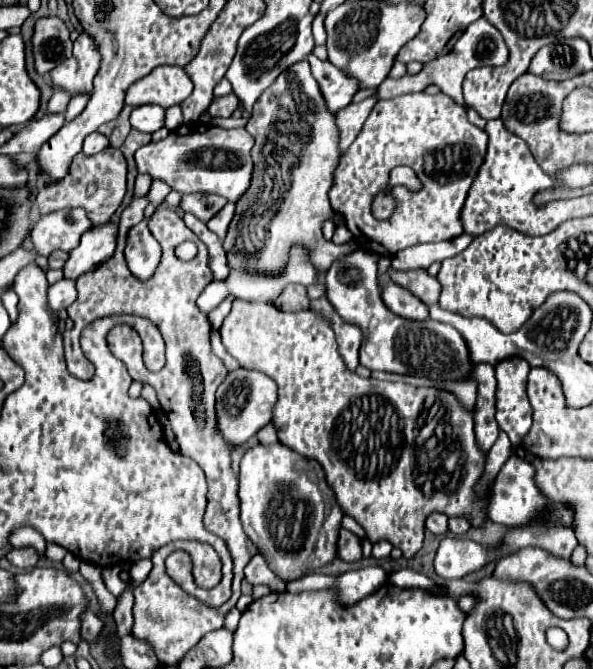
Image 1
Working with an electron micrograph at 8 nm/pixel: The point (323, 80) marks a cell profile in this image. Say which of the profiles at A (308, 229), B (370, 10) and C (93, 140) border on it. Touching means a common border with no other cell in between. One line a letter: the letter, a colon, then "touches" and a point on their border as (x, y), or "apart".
A: touches (318, 87)
B: touches (344, 72)
C: apart

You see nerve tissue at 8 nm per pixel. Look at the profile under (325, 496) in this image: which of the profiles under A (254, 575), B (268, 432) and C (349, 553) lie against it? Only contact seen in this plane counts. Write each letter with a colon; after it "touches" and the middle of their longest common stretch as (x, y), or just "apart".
A: touches (271, 568)
B: touches (268, 444)
C: touches (337, 541)

